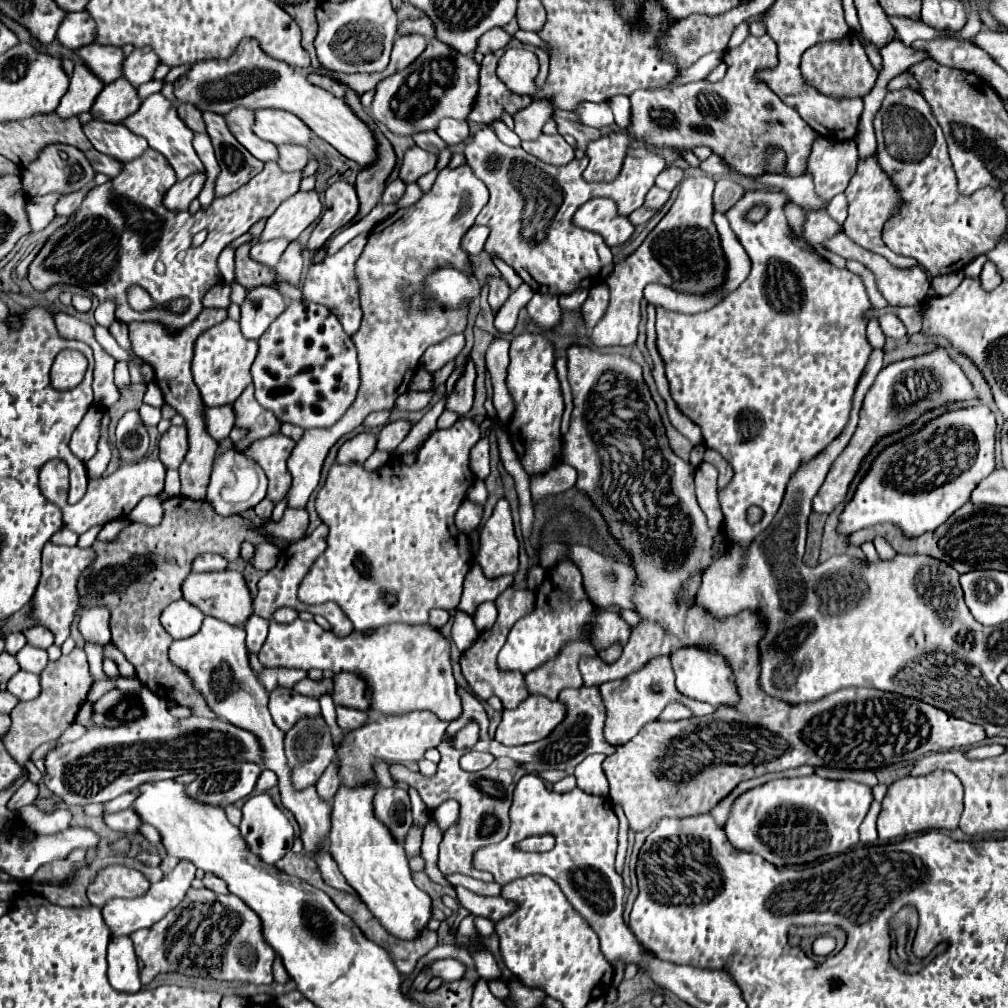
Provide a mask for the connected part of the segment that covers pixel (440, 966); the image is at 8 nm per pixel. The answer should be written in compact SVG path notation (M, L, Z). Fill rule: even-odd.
M442 959L432 963L432 975L440 975L444 982L460 980L466 973L466 967L456 959Z

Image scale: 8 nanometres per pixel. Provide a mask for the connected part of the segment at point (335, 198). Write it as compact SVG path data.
M338 181L334 185L330 185L326 189L324 215L322 215L320 223L316 225L316 229L312 231L306 247L310 251L320 249L336 229L340 229L342 225L346 225L354 219L354 215L358 213L358 205L360 203L356 197L356 189L350 183Z

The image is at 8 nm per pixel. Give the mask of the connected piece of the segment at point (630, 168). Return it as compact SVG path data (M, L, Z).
M492 127L480 129L472 137L472 141L466 143L464 155L468 159L468 165L476 173L476 177L482 179L490 189L490 201L486 203L486 207L482 209L482 213L476 219L478 225L490 227L490 237L488 237L484 249L490 255L498 253L524 279L524 283L528 283L534 291L552 293L552 295L574 293L576 289L592 289L592 287L604 283L614 267L613 254L610 247L604 243L602 235L580 229L572 223L576 207L584 205L588 199L594 199L594 197L610 197L618 203L620 215L630 215L632 211L636 211L638 207L644 205L644 197L650 191L650 187L654 185L654 179L666 167L666 161L650 149L644 149L644 147L642 149L628 149L624 163L622 163L622 169L614 181L588 183L582 177L582 173L588 165L588 157L572 159L570 163L560 165L560 167L546 165L546 163L538 161L534 155L526 153L522 147L514 149L514 147L504 145L496 137Z

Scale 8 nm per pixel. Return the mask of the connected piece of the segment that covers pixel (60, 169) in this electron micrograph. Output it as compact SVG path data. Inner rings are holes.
M56 143L56 145L44 147L44 151L38 155L38 159L22 171L22 185L24 185L24 193L28 197L56 193L56 191L58 191L58 195L68 195L68 193L74 193L74 191L82 189L84 185L88 185L94 179L94 175L96 175L96 171L92 169L84 151L80 151L72 145Z

